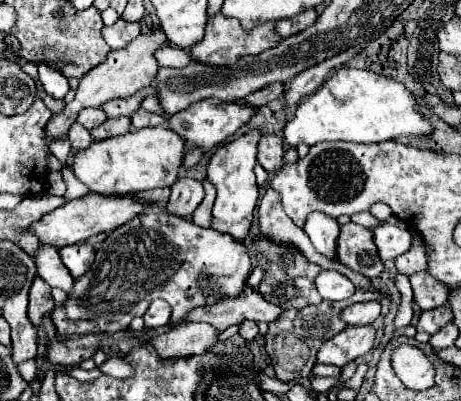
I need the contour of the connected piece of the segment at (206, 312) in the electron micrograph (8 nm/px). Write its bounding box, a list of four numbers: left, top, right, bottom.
[185,287,283,331]

